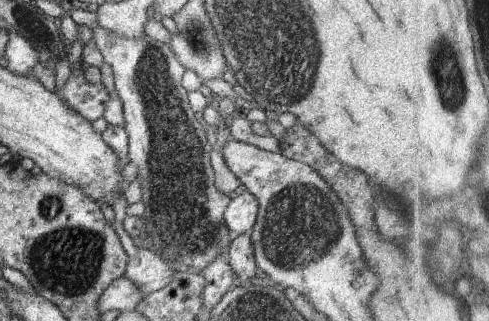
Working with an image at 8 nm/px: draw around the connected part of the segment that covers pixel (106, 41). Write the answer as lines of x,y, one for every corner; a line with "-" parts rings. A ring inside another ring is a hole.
102,26
94,32
97,47
114,71
116,92
124,105
124,129
129,137
127,158
137,165
137,178
142,181
141,201
146,207
143,218
146,219
148,245
174,266
202,273
216,256
228,251
231,237
230,230
225,226
224,214
231,198
216,189
209,156
212,149
201,126
200,116
189,105
184,94
186,91
176,88
168,74
166,52
170,52
171,48
158,48
157,41
146,34
140,39
126,38

